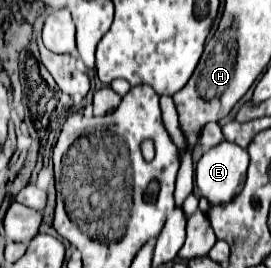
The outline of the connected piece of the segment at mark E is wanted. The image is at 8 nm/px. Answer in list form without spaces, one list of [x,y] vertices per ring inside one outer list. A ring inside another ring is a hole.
[[[228,141],[212,147],[196,165],[200,195],[210,203],[210,207],[230,203],[240,193],[240,187],[246,179],[246,167],[246,149]]]

